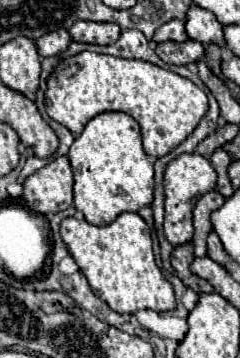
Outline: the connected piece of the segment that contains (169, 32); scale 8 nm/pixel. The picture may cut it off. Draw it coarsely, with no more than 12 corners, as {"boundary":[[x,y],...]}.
{"boundary":[[183,20],[163,24],[153,42],[187,42]]}

